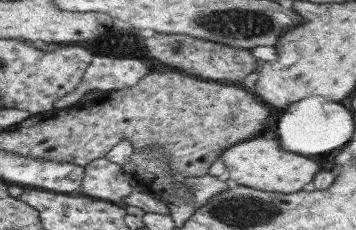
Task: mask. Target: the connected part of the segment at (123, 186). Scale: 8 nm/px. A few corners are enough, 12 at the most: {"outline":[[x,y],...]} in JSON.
{"outline":[[122,165],[85,166],[80,192],[124,204],[135,190]]}

